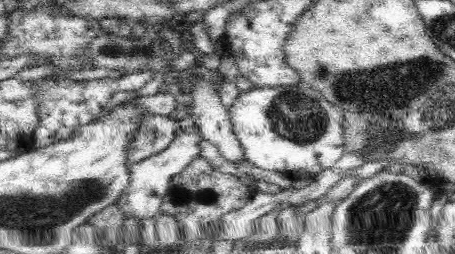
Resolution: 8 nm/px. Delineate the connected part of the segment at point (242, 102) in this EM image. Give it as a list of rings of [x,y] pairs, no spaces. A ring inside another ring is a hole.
[[[297,82],[294,86],[277,86],[265,89],[254,87],[250,91],[243,93],[239,92],[238,94],[237,99],[233,101],[233,105],[229,107],[228,113],[231,119],[233,133],[237,136],[237,139],[243,148],[244,159],[249,161],[249,163],[253,163],[255,167],[269,169],[269,171],[279,171],[279,173],[283,173],[283,175],[286,175],[292,180],[307,179],[312,181],[322,171],[331,169],[331,167],[333,167],[333,165],[335,165],[335,163],[337,163],[339,158],[343,155],[345,151],[345,127],[343,127],[343,123],[346,119],[344,119],[344,115],[341,110],[336,109],[335,105],[328,103],[327,100],[325,100],[325,97],[320,91],[309,87],[306,83]]]

